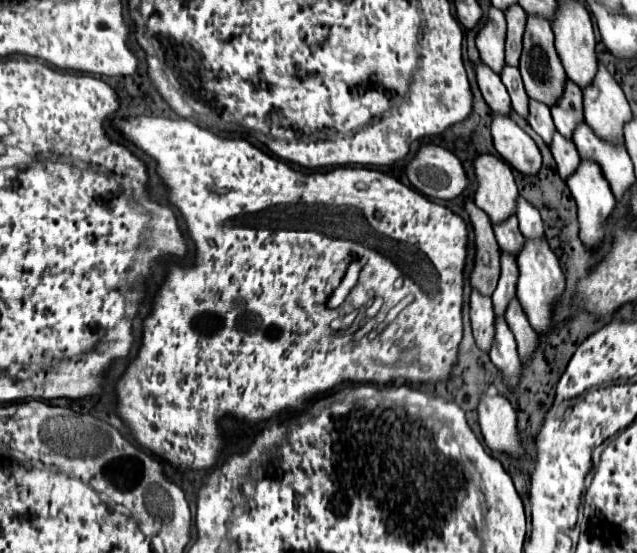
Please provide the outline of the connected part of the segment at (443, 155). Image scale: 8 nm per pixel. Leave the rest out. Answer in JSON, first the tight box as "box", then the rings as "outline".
{"box":[405,144,469,200],"outline":[[[435,144],[417,148],[405,166],[405,176],[421,194],[437,200],[451,200],[469,184],[459,158]]]}

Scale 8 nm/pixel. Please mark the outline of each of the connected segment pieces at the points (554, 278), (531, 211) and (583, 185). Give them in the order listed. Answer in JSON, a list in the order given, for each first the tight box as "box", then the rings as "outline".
[{"box":[517,238,565,332],"outline":[[[527,238],[517,254],[517,268],[519,268],[519,280],[517,280],[519,302],[523,304],[523,310],[527,312],[527,318],[531,320],[535,332],[547,332],[553,314],[551,302],[565,290],[565,276],[559,268],[559,260],[551,252],[545,238]]]},{"box":[515,196,543,236],"outline":[[[523,196],[517,198],[515,216],[519,220],[519,230],[523,236],[543,236],[543,222],[539,210],[533,204],[529,204]]]},{"box":[567,160,615,246],"outline":[[[581,160],[567,178],[567,186],[579,208],[579,236],[585,246],[597,246],[603,240],[603,222],[615,208],[615,196],[601,168],[593,160]]]}]

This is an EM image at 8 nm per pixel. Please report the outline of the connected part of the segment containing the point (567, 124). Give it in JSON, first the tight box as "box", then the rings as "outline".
{"box":[551,80,583,136],"outline":[[[565,80],[563,94],[559,100],[551,106],[553,122],[563,136],[571,136],[571,128],[575,126],[575,120],[583,120],[583,100],[581,100],[581,88],[573,80]]]}

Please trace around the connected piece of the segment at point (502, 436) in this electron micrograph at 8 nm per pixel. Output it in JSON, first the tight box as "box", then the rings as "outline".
{"box":[477,392,521,456],"outline":[[[481,392],[477,400],[477,414],[481,434],[491,450],[501,450],[511,456],[521,454],[521,440],[517,432],[517,416],[509,400],[501,394]]]}

